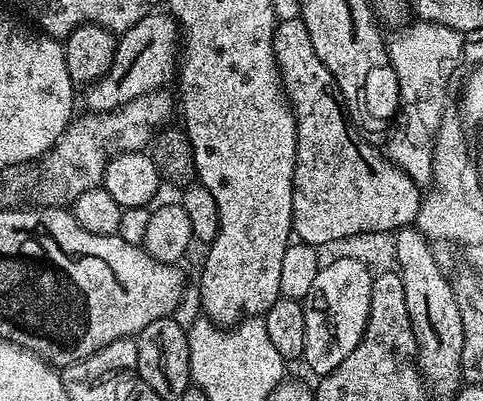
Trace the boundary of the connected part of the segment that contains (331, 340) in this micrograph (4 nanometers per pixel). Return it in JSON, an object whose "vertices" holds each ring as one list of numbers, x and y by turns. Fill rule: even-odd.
{"vertices":[[338,259,321,267,318,279,314,279,314,287,310,287,302,302,306,315,303,364,308,364,319,375,327,375,334,372,338,363,342,363,342,359,346,359,346,355,364,340,373,280,373,270,358,259]]}

